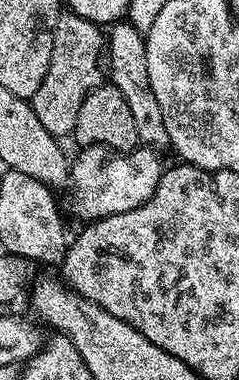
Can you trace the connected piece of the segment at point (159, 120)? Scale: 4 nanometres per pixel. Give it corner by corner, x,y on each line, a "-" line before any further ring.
115,22
109,25
105,37
105,59
108,61
108,80
124,94
132,119
136,122
136,134
139,145
155,150
169,149
168,129
164,126
164,113
160,110
160,102
156,102
156,93
152,91
152,81
148,79
148,54
146,38
136,25
129,22

